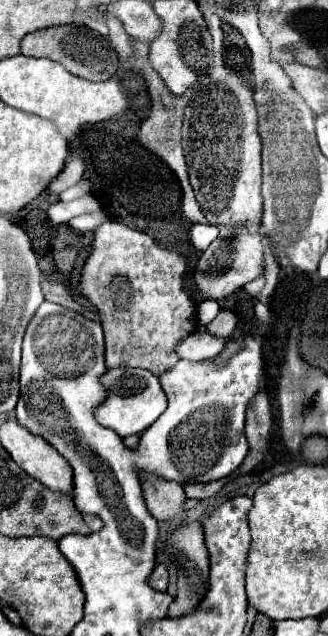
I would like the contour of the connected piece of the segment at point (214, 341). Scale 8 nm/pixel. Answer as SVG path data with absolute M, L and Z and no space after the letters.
M206 330L196 332L178 344L178 356L186 360L216 358L224 350L224 344L226 344L226 338L218 338Z

